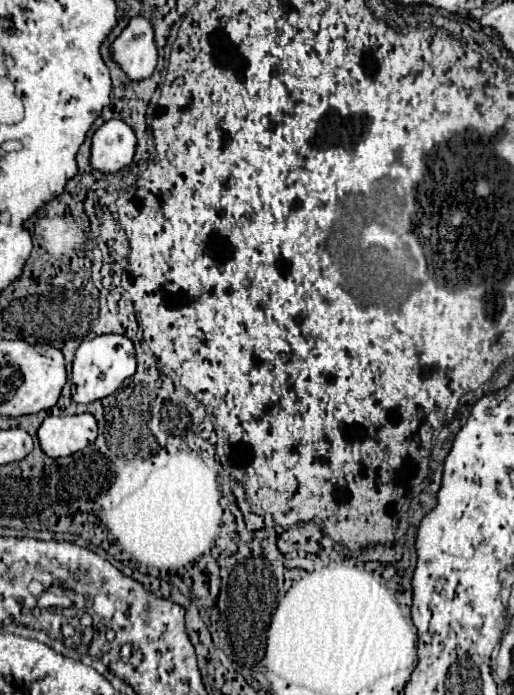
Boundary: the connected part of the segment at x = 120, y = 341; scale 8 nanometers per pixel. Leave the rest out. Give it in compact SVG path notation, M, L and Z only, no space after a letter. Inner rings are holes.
M120 334L96 336L88 342L82 342L74 356L72 366L72 400L74 402L94 402L116 392L126 378L136 372L134 344Z

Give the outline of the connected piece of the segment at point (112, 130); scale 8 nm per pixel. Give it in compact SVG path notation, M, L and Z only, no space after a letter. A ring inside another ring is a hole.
M118 118L108 120L94 132L90 162L96 170L118 172L132 162L136 146L138 138L134 128Z

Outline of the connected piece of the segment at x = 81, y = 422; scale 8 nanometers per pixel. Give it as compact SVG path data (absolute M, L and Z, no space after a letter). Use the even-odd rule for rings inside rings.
M92 414L48 416L42 420L36 436L46 456L60 458L92 444L98 436L98 426Z

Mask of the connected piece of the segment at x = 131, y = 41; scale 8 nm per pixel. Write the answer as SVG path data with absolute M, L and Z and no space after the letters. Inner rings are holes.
M134 16L114 40L112 58L122 66L130 80L148 78L158 62L152 22L144 16Z

